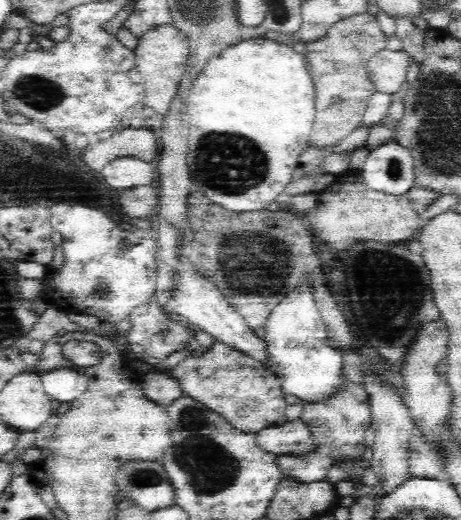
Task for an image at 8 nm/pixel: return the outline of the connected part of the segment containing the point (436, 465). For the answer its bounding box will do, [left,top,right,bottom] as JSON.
[406,434,444,480]

